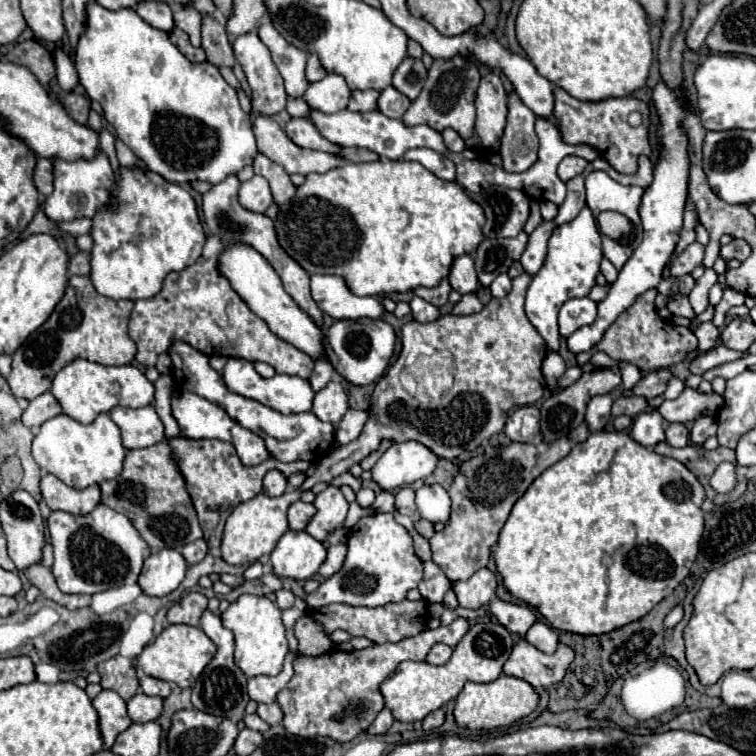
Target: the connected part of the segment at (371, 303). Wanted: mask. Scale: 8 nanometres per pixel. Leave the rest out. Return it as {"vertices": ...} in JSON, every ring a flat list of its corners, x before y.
{"vertices":[[311,276,311,296,335,320,381,318,385,314,383,304,375,296,355,296,341,276]]}

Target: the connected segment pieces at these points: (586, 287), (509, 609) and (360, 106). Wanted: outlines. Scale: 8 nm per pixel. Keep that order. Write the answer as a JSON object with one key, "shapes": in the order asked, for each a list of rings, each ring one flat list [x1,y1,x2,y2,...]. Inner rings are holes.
{"shapes":[[[583,208,579,216,559,228,555,228,549,240,549,252,545,264,531,280,525,298,525,312,529,322,547,342,547,348,557,352,559,350,558,312,561,304,575,296,587,296,589,290,595,286,595,278,599,274,601,262,601,234,597,230,595,218,589,208]],[[499,598,493,600,489,606,491,606,491,614,513,634,521,634,523,636,537,620,529,606,503,602]],[[355,90,351,94,347,110,351,110,351,112,369,112,369,110,375,110,377,108,377,98,379,98,377,90]]]}

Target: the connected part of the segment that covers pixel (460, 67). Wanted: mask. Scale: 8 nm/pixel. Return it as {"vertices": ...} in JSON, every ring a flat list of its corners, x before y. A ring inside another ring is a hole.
{"vertices":[[455,56,451,60,435,60,429,78,415,102,407,108,403,114,405,126,417,126,427,124,437,132,443,132,445,128,453,128,463,140,473,136,473,124,475,124,475,92,479,84,479,70,477,64,471,60,463,60,461,56]]}

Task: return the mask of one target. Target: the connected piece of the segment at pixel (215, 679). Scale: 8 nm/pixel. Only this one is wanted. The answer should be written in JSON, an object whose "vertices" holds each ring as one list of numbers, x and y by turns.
{"vertices":[[209,610,203,612,199,628,215,642,217,652,215,652,213,660,205,666,205,670,201,672,197,682,191,686,191,690,193,690,191,702,201,712,207,712,207,714,213,714,213,716,223,716,223,718,229,718,231,722,237,724,245,714,245,706,249,702,249,696,247,696,247,678,243,676,243,672,233,662,233,648,235,648,233,636,231,636,231,632,227,632,223,628,221,618,211,614]]}

